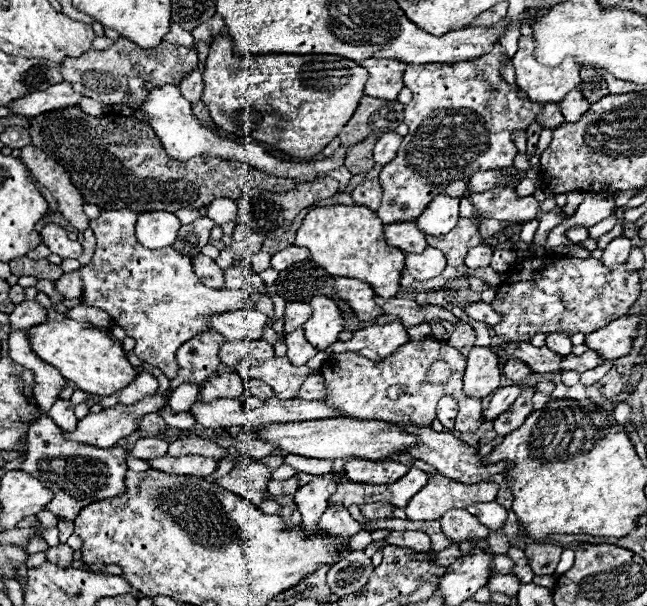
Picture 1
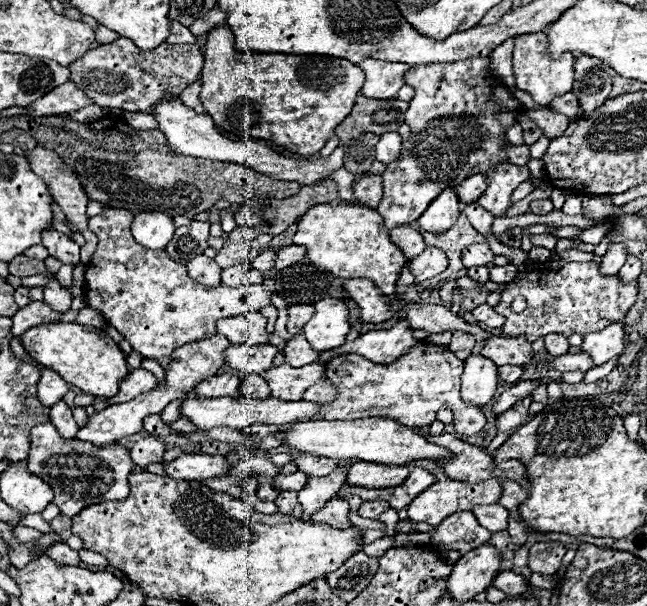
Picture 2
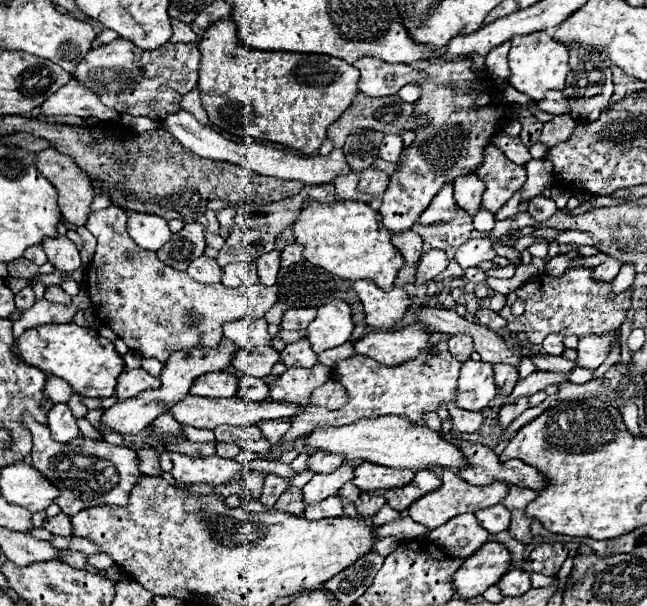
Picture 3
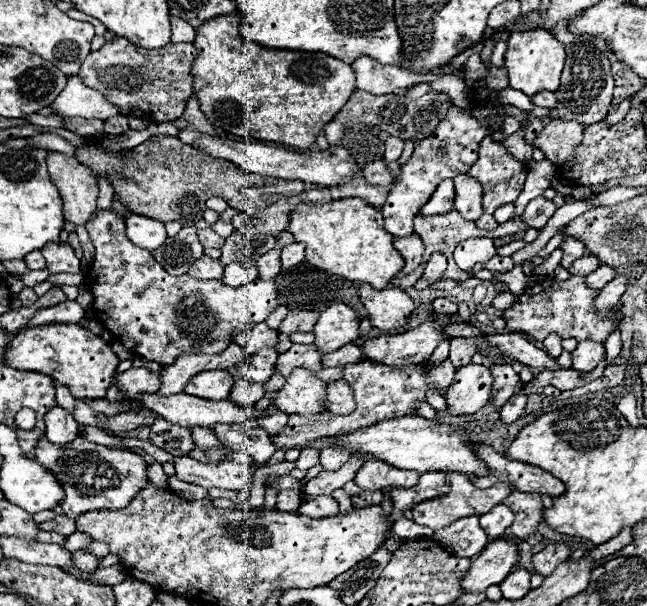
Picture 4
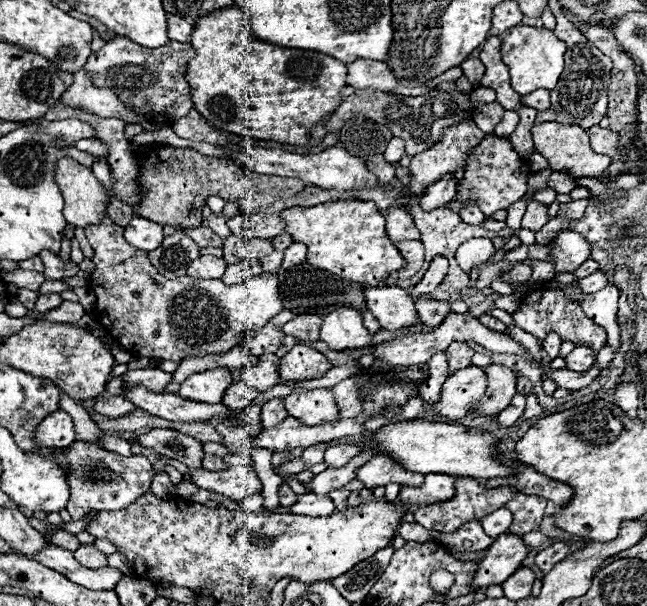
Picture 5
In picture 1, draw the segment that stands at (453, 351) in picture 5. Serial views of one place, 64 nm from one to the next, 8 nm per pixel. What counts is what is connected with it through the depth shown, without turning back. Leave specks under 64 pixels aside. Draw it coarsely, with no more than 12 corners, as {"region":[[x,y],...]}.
{"region":[[470,324],[454,326],[448,344],[468,356],[476,332]]}

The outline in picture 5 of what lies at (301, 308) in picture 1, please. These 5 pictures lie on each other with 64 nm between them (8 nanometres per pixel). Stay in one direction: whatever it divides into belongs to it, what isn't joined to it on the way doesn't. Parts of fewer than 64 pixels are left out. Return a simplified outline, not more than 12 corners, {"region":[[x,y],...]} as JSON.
{"region":[[298,314],[282,326],[300,342],[316,342],[322,318]]}

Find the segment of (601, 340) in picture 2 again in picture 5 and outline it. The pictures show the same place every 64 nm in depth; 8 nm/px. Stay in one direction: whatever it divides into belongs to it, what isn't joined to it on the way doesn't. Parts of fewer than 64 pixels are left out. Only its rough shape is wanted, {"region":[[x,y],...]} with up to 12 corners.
{"region":[[576,346],[564,356],[566,368],[586,372],[594,364],[594,352]]}

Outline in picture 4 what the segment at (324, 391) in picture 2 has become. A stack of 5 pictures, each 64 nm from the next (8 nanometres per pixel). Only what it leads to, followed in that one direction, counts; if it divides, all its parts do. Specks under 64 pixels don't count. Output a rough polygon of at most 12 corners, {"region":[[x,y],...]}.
{"region":[[346,380],[328,384],[326,406],[338,416],[356,410]]}

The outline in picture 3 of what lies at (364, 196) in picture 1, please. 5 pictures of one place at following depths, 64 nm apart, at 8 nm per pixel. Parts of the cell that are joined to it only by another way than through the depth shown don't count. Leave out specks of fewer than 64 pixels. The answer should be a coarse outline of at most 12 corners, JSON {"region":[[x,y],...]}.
{"region":[[370,166],[360,172],[360,188],[382,196],[388,188],[386,172]]}

